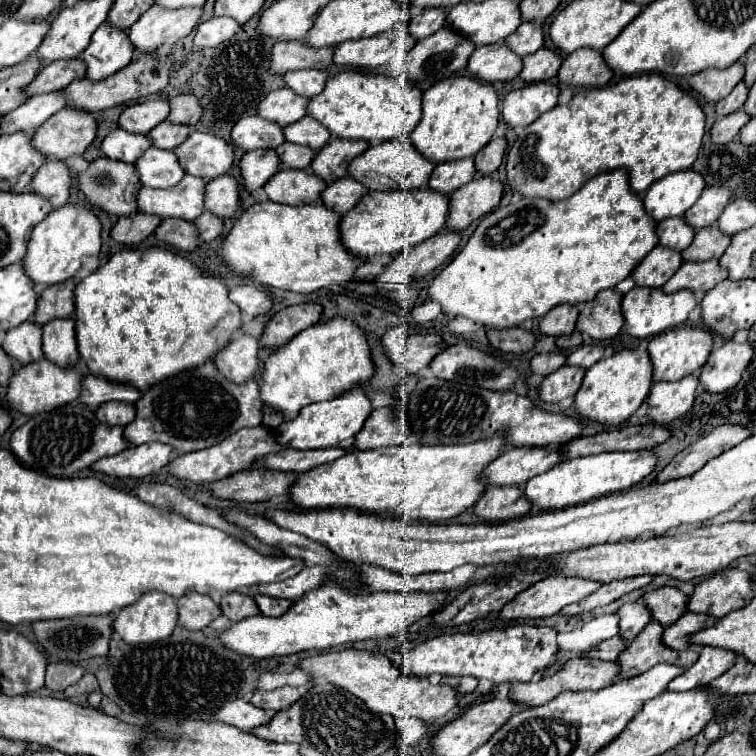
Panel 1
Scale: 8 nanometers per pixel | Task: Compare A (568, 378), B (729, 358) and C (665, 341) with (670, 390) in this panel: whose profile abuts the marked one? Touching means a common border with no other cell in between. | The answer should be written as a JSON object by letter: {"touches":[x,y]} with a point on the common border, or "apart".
{"A":"apart","B":{"touches":[698,381]},"C":{"touches":[675,380]}}

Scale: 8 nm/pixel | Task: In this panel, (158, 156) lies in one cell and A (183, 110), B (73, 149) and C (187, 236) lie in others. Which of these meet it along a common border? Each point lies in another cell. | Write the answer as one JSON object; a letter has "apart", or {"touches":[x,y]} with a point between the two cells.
{"A":"apart","B":"apart","C":"apart"}

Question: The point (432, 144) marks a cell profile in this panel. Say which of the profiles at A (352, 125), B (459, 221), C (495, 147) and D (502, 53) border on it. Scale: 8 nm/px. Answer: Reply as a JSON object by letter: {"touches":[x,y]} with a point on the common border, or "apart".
{"A":{"touches":[421,111]},"B":"apart","C":{"touches":[485,146]},"D":{"touches":[479,80]}}

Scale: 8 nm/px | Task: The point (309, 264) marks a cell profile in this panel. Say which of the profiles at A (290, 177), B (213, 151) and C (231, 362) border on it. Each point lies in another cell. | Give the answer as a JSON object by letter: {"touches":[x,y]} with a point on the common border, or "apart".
{"A":{"touches":[292,205]},"B":"apart","C":"apart"}

